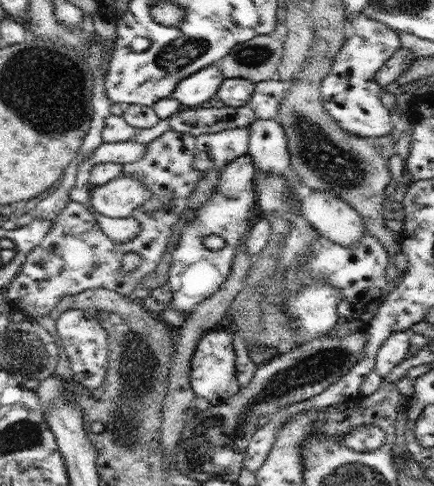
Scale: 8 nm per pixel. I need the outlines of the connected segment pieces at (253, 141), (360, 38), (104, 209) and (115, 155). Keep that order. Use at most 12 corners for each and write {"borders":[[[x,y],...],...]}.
{"borders":[[[256,119],[248,155],[264,173],[290,171],[288,140],[275,119]],[[360,12],[320,85],[323,105],[359,137],[391,134],[376,72],[398,33]],[[121,172],[95,186],[91,206],[104,216],[126,218],[150,189]],[[107,142],[98,146],[93,165],[122,166],[142,161],[146,143]]]}

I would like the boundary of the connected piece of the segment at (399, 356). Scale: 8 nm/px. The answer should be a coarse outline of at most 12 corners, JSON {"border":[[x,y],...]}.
{"border":[[396,331],[377,350],[384,380],[408,356],[411,333]]}

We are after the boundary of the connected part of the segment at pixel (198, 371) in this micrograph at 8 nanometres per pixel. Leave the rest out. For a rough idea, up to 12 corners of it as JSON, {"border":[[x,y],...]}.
{"border":[[202,335],[191,360],[195,396],[212,406],[239,392],[232,336]]}

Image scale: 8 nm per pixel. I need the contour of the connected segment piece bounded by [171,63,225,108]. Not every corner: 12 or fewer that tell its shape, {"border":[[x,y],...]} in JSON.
{"border":[[213,63],[181,80],[171,96],[207,105],[224,79]]}

